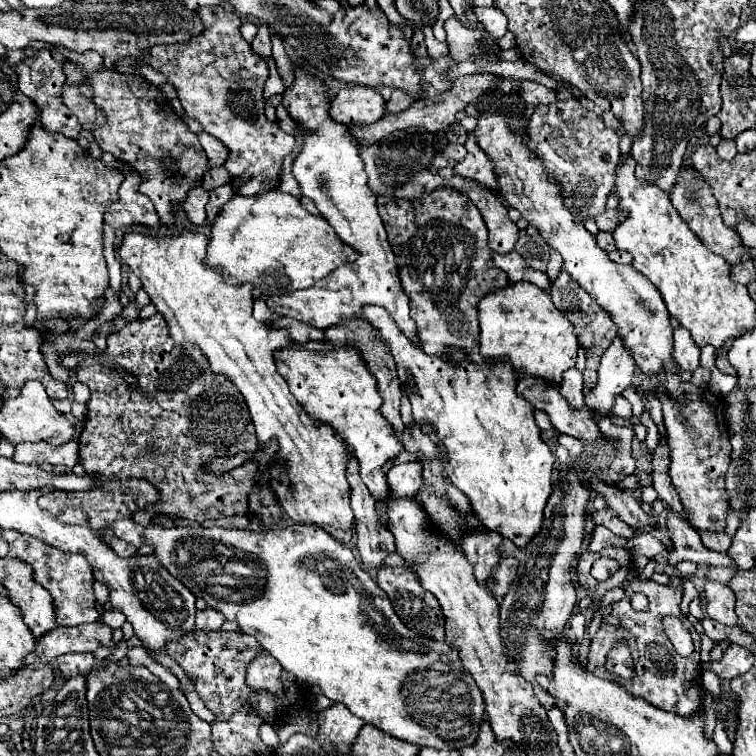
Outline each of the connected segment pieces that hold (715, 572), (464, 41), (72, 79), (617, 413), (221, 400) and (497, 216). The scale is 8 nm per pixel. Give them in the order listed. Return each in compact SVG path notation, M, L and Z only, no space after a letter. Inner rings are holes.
M710 567L706 579L714 579L716 583L728 583L736 575L736 569L730 567Z
M456 17L448 19L444 23L446 29L446 43L450 47L450 57L454 61L472 61L474 55L480 53L480 47L474 45L478 43L478 33L462 25Z
M70 61L64 63L64 73L66 73L66 81L68 81L68 83L74 83L74 85L78 85L80 81L86 79L86 75L84 75L80 69L76 69Z
M618 395L618 399L614 399L612 417L622 417L622 419L630 419L630 417L632 417L632 405L630 405L630 401L624 399L622 395Z
M160 313L144 321L130 321L120 331L110 333L106 337L108 347L104 351L98 351L93 344L88 346L86 340L77 343L77 349L85 352L85 355L82 365L76 369L76 377L92 391L80 433L80 463L84 465L86 473L98 473L100 483L108 479L130 477L148 479L162 493L162 501L156 507L150 507L150 511L156 513L168 513L196 523L206 519L246 515L250 491L258 487L258 463L244 463L226 475L208 475L208 471L202 471L202 463L206 463L206 459L214 459L214 455L254 453L258 449L248 407L234 383L222 375L214 375L206 357L196 347L174 345ZM122 373L134 375L134 379L138 379L136 385L126 385Z
M448 179L452 189L462 191L472 203L482 211L482 217L486 221L486 227L490 231L490 249L498 253L508 253L514 249L518 241L518 227L510 221L506 207L502 205L500 197L494 189L488 189L472 179Z

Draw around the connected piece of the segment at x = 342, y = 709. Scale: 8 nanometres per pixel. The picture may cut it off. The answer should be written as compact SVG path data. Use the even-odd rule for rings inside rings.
M332 703L328 709L318 713L318 725L320 725L320 735L316 737L316 741L326 751L336 749L338 753L348 753L364 721L352 715L346 705Z

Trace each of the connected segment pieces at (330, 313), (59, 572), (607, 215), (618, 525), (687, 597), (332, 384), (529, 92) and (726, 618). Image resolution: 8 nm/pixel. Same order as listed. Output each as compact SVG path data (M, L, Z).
M294 63L294 81L292 87L284 89L282 101L290 117L300 127L304 127L300 129L302 151L292 163L292 173L300 183L302 195L314 201L320 215L328 219L338 237L344 243L350 243L350 247L354 247L360 257L354 263L346 263L346 267L338 267L338 271L332 271L330 275L326 275L326 279L320 279L318 283L314 283L314 287L292 291L280 297L268 297L266 305L282 317L292 317L318 329L336 325L342 317L362 319L364 305L380 305L388 309L390 315L396 319L398 327L414 343L418 343L416 323L412 321L408 309L408 297L402 291L394 253L376 209L376 195L370 193L366 185L364 161L360 157L358 141L354 139L348 125L330 119L330 103L332 101L328 97L326 81L302 69L300 63Z
M20 535L16 541L12 541L8 555L32 565L34 579L44 589L48 589L54 599L54 611L56 611L58 625L72 627L72 625L92 623L98 619L96 599L94 599L94 589L92 589L94 577L90 575L90 563L86 559L82 559L80 555L74 555L74 553L62 553L60 549L48 547L46 543L42 543L36 537L30 537L30 535Z
M606 209L604 213L600 213L596 217L596 225L600 231L612 231L616 227L618 219L616 219L616 209Z
M610 508L595 511L595 517L592 517L592 521L594 521L596 525L610 529L614 535L620 535L620 537L626 537L626 539L634 537L634 529L632 529L630 525L626 525L618 515L614 515Z
M687 578L682 579L683 582L683 597L682 597L682 603L680 604L680 610L682 611L682 614L684 616L689 614L689 604L699 595L698 591L696 590L694 584Z
M308 341L302 345L292 343L274 351L274 363L280 375L288 381L296 401L314 419L332 425L336 435L354 449L360 463L360 477L372 497L376 501L386 499L390 495L386 483L386 473L390 469L388 465L402 451L402 443L378 411L382 397L378 395L374 375L370 375L366 363L362 363L362 355L358 355L358 351L350 351L350 347L338 347L330 341Z
M522 81L522 99L526 105L548 105L556 101L556 93L550 91L548 87L542 87L540 83L534 81Z
M706 583L704 587L706 593L706 613L710 619L726 625L726 627L734 627L738 623L738 617L734 613L734 593L728 585L716 585L716 583Z

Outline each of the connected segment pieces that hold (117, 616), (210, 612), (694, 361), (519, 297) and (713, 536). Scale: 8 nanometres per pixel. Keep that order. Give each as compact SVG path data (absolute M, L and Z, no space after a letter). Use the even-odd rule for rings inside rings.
M113 609L111 611L104 611L102 621L115 630L122 628L126 622L126 617L120 611Z
M210 607L196 613L196 629L198 631L220 631L222 623L224 623L224 615Z
M684 327L674 329L674 363L680 371L696 371L700 365L700 349Z
M510 283L506 291L494 291L494 295L486 295L486 299L478 303L478 321L480 321L480 353L484 357L490 359L508 357L516 371L524 371L528 377L542 377L544 381L554 385L560 385L562 373L574 367L578 351L578 337L574 333L574 327L566 319L566 315L554 307L548 291L542 291L532 283Z
M704 533L700 537L704 539L706 547L710 547L714 551L720 551L720 553L726 553L732 545L732 539L726 533Z

